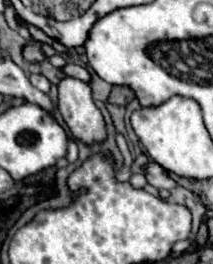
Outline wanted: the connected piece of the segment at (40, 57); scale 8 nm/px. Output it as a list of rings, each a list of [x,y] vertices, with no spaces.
[[[28,42],[28,44],[22,48],[22,56],[24,56],[26,62],[32,62],[32,64],[40,64],[40,62],[46,60],[46,54],[44,54],[40,42]]]

